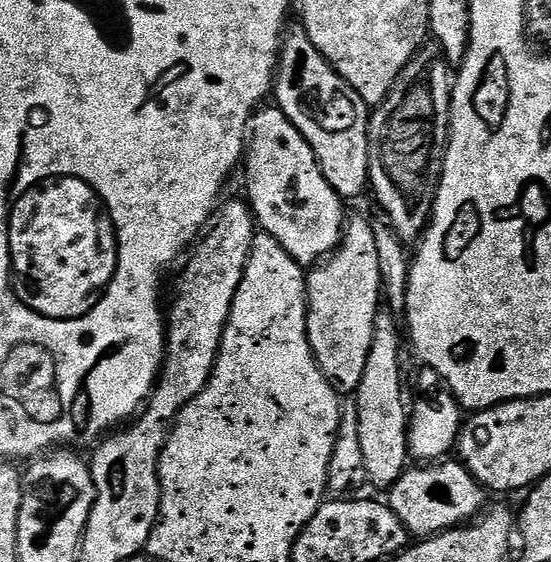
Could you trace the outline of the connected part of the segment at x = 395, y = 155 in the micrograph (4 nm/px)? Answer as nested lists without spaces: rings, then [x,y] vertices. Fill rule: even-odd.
[[[436,46],[422,47],[420,52],[413,56],[413,60],[401,72],[401,76],[395,82],[395,86],[389,91],[389,97],[382,104],[376,105],[372,109],[369,117],[369,184],[377,194],[377,200],[381,203],[384,215],[387,217],[394,230],[400,234],[402,240],[406,242],[416,241],[429,226],[429,221],[433,214],[433,203],[437,197],[437,186],[441,183],[441,171],[445,161],[445,148],[449,145],[449,101],[451,99],[451,65],[446,60],[440,48]]]

